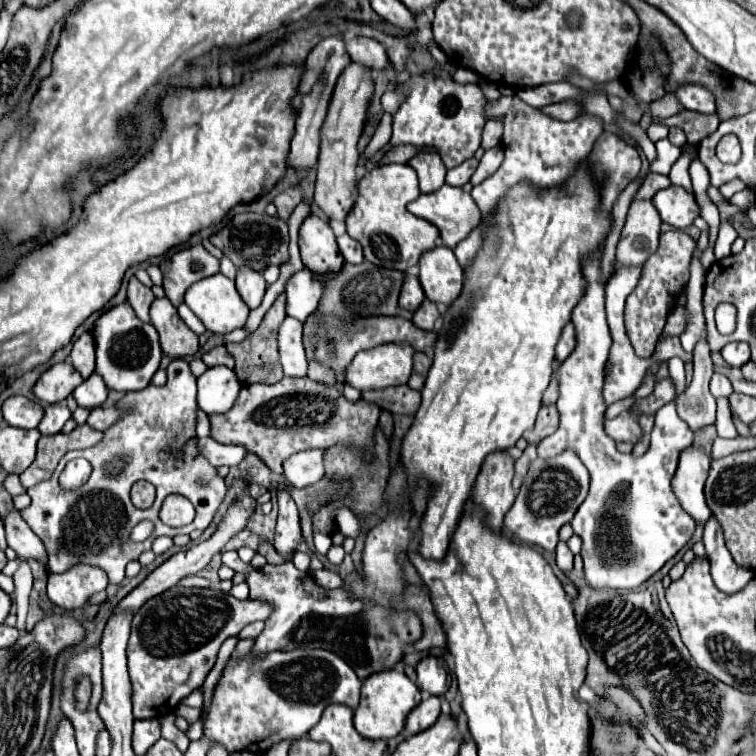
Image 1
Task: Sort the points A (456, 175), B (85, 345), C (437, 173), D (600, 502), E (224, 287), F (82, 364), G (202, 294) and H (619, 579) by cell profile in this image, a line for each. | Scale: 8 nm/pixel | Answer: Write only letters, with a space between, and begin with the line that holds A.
A
B F
C
D H
E G

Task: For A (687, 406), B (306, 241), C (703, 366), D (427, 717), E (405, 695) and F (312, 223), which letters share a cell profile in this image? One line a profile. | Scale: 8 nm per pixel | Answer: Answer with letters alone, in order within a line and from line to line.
A C
B F
D
E

